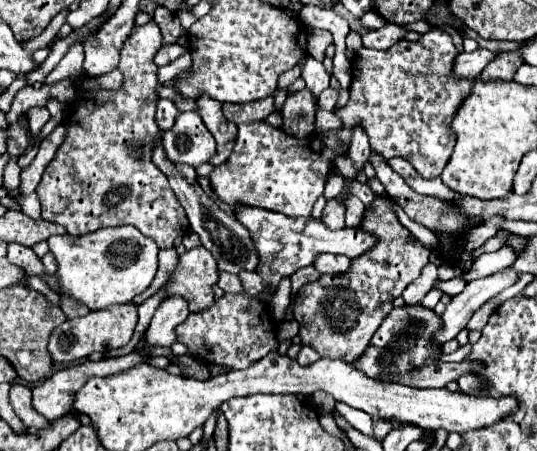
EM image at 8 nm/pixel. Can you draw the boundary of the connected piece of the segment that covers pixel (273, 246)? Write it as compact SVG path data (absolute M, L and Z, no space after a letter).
M237 205L235 217L239 219L243 227L249 229L251 239L255 241L255 247L259 253L257 273L265 283L263 291L269 295L277 291L283 277L291 277L297 269L313 265L319 253L339 253L339 255L347 255L349 259L353 259L375 245L375 237L357 227L355 229L345 227L339 231L331 231L319 219L313 219L313 217L291 219L283 213L267 213L265 209L255 209L251 205Z

